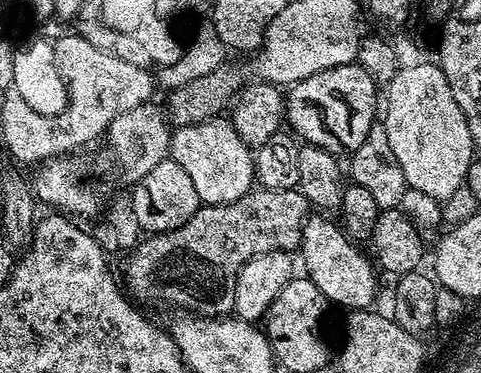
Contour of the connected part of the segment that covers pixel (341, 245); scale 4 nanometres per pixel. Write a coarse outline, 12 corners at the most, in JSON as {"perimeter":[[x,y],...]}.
{"perimeter":[[328,220],[301,230],[304,275],[330,305],[365,310],[377,296],[370,257]]}

